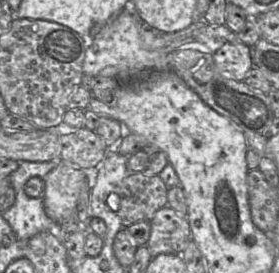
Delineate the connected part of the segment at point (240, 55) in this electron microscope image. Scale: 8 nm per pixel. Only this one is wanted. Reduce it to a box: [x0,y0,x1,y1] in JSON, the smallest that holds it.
[212,42,252,81]

